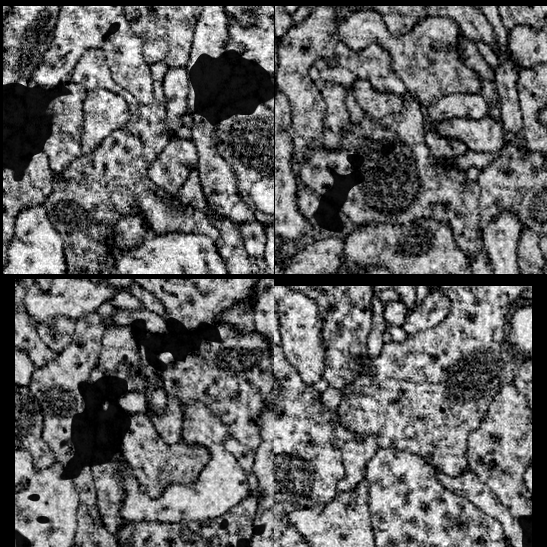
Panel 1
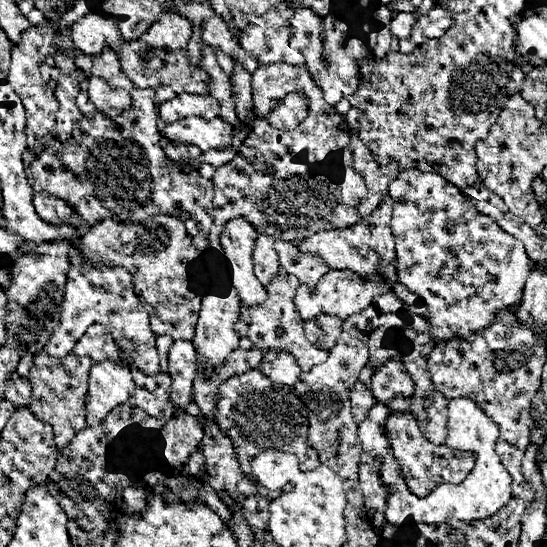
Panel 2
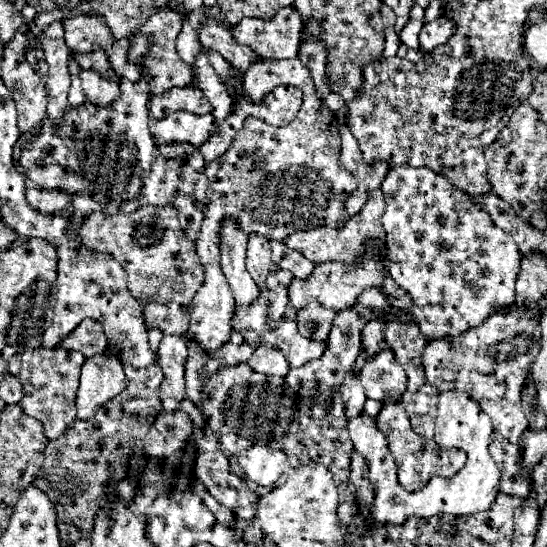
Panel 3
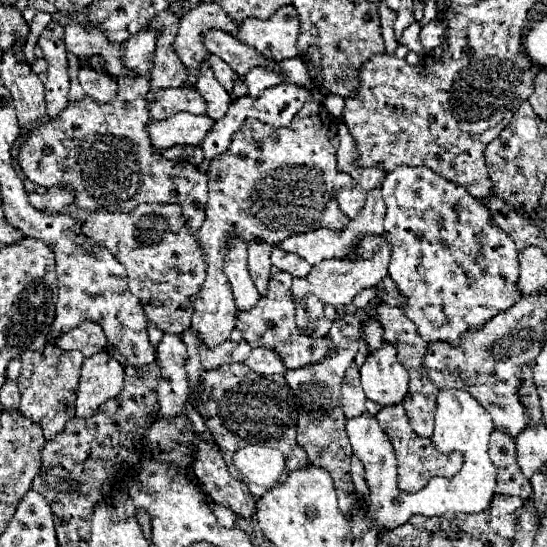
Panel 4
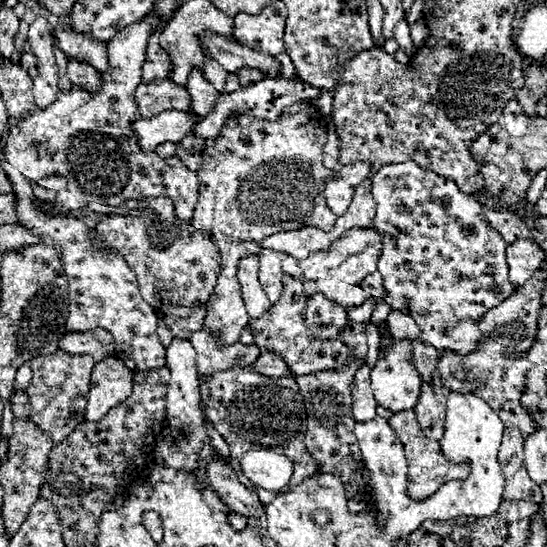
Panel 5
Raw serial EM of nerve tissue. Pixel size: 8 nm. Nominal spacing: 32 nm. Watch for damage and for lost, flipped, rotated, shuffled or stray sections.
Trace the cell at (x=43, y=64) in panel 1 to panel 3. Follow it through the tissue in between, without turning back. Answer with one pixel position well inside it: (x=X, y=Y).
(x=90, y=286)

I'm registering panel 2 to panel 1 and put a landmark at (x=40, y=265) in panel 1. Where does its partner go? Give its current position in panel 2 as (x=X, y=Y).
(x=46, y=539)

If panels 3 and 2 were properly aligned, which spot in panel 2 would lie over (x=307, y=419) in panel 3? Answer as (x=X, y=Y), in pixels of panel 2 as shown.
(x=315, y=425)

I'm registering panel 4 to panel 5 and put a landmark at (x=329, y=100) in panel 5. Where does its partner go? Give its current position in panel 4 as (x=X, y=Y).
(x=340, y=105)

